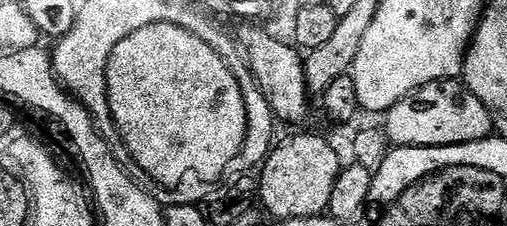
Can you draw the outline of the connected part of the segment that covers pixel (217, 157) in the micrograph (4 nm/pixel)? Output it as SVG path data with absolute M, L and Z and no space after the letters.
M141 26L141 30L129 34L129 38L117 42L113 54L109 54L107 101L123 145L133 154L133 162L145 170L142 183L157 193L159 203L164 206L202 205L212 195L211 190L224 179L225 166L236 158L245 142L245 98L235 72L229 70L213 46L201 42L201 38L181 26Z

